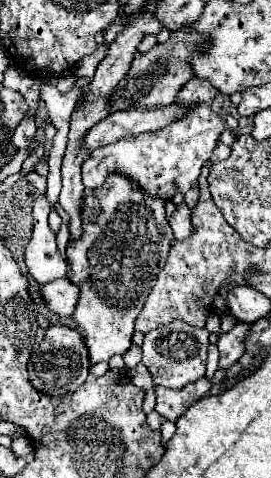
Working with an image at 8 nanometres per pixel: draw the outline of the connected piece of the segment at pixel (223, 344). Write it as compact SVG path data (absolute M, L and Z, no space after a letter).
M237 323L229 333L221 333L219 347L219 369L229 369L243 355L243 339L249 331L247 323Z

